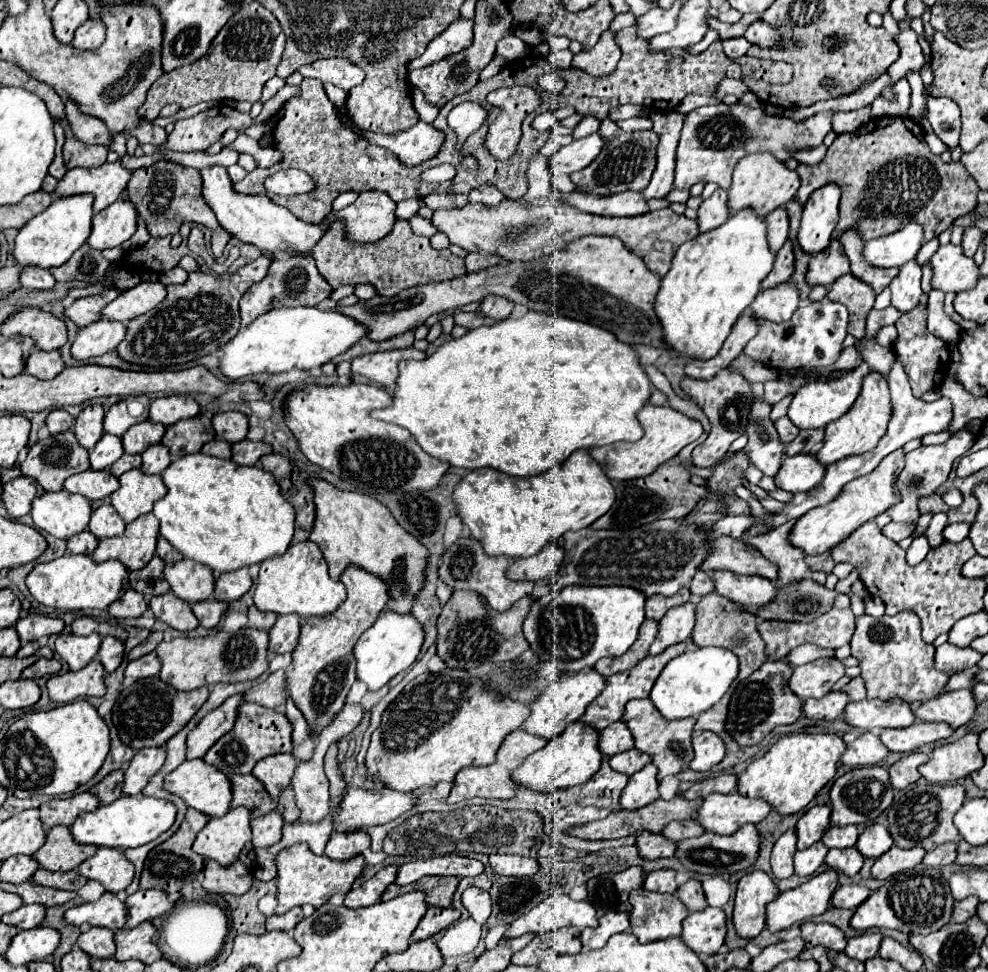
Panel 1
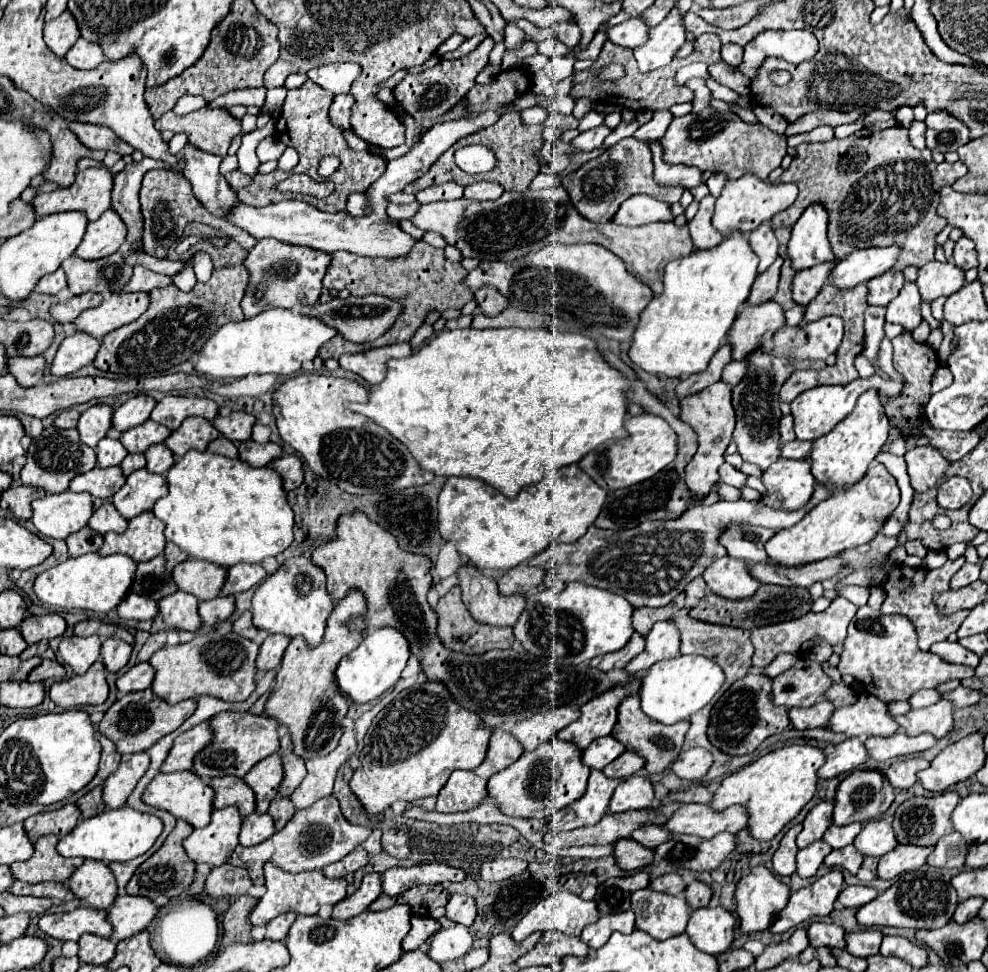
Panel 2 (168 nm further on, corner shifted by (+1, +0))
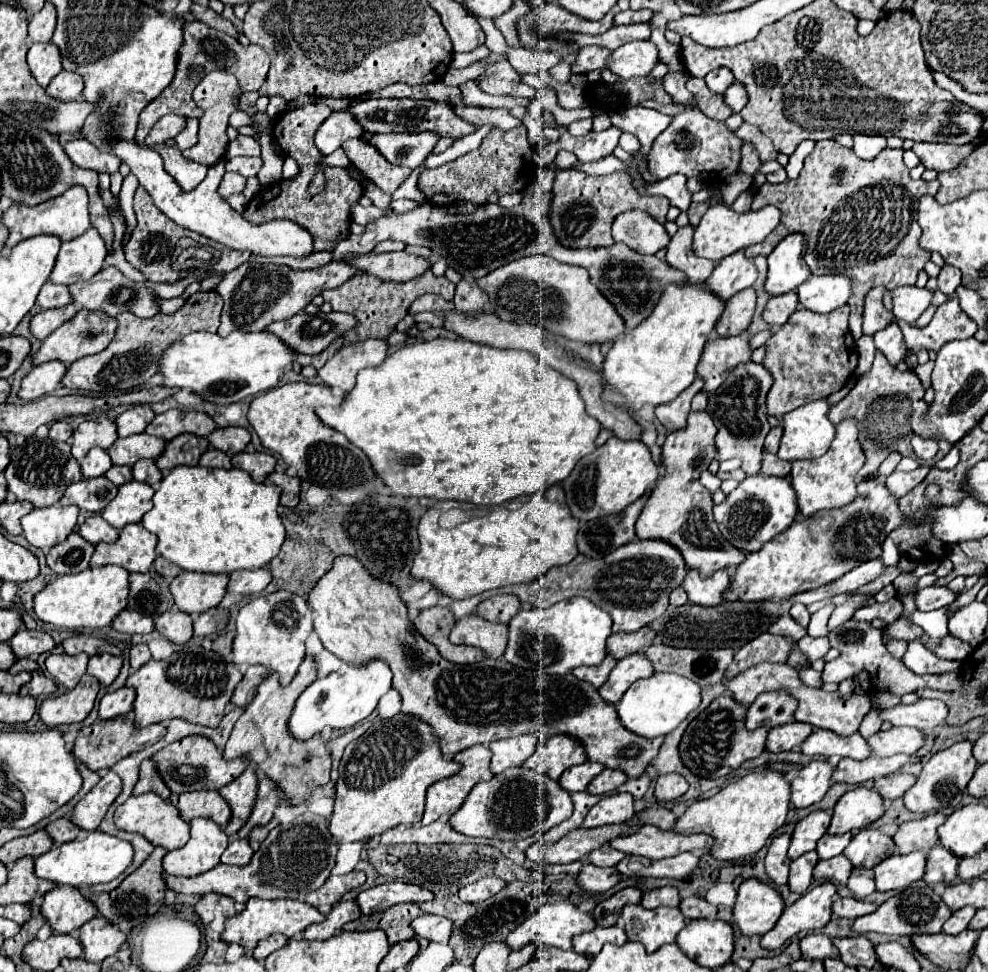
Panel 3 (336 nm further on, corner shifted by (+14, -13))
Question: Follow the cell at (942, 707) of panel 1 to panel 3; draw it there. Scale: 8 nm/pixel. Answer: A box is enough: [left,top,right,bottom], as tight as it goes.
[868,726,924,756]

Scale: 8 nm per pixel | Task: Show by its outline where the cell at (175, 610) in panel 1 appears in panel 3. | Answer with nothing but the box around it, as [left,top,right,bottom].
[154,610,192,644]

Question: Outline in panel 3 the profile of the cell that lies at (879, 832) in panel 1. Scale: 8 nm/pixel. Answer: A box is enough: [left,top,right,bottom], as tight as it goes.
[844,828,892,868]

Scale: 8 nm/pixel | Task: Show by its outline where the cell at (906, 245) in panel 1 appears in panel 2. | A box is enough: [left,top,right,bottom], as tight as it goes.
[829,245,897,289]

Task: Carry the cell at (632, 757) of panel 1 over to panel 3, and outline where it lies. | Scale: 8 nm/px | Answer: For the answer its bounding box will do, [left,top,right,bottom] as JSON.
[588,768,628,794]

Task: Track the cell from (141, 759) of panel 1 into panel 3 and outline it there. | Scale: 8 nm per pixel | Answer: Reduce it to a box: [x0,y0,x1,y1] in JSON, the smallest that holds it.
[72,770,122,830]

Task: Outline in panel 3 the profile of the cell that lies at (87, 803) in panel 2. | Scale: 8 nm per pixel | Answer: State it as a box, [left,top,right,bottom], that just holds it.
[46,816,80,844]

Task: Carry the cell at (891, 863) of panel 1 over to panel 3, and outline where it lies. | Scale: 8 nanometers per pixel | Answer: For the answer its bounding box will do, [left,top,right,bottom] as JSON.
[874,852,926,892]

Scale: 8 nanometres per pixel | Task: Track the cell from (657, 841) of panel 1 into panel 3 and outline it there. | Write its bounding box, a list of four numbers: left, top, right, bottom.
[576,864,620,892]

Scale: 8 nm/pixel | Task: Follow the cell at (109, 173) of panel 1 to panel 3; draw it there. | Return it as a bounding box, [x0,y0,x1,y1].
[2,186,90,248]

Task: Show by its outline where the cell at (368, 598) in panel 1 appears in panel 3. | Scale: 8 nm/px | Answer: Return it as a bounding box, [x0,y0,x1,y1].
[224,656,330,804]

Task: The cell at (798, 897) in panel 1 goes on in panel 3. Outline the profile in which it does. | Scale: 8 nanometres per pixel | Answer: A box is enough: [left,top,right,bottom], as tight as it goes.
[760,882,836,950]

